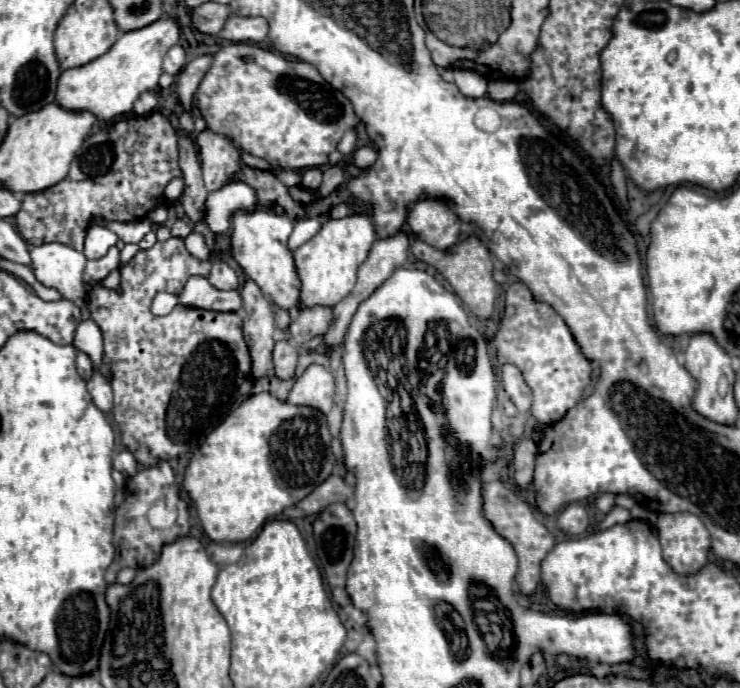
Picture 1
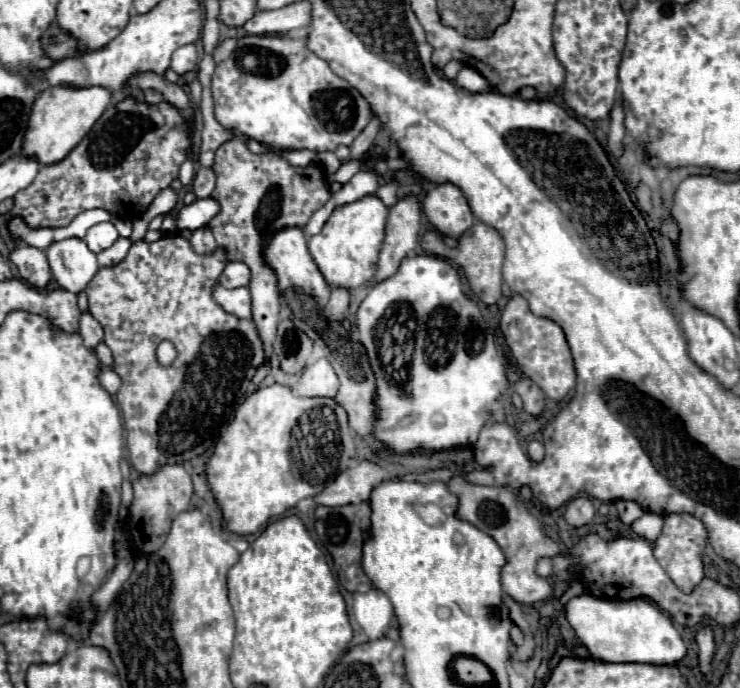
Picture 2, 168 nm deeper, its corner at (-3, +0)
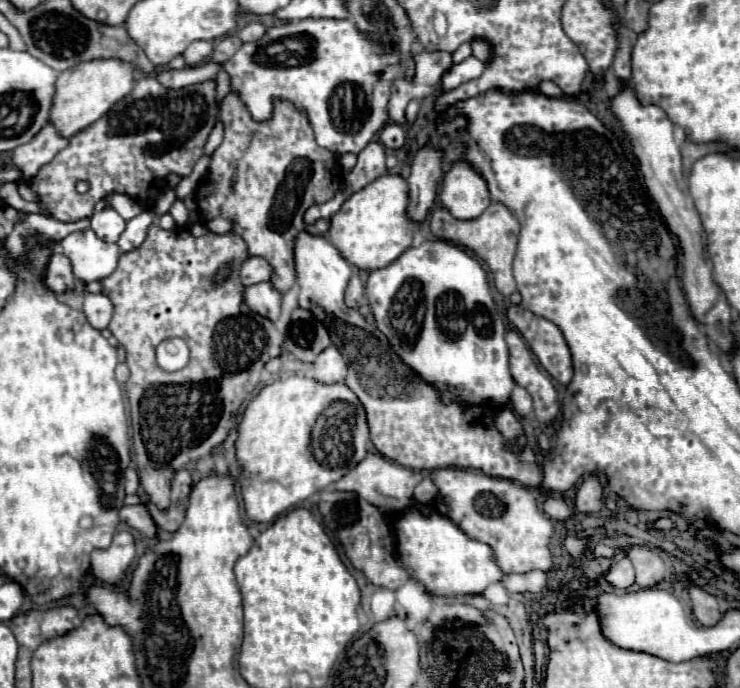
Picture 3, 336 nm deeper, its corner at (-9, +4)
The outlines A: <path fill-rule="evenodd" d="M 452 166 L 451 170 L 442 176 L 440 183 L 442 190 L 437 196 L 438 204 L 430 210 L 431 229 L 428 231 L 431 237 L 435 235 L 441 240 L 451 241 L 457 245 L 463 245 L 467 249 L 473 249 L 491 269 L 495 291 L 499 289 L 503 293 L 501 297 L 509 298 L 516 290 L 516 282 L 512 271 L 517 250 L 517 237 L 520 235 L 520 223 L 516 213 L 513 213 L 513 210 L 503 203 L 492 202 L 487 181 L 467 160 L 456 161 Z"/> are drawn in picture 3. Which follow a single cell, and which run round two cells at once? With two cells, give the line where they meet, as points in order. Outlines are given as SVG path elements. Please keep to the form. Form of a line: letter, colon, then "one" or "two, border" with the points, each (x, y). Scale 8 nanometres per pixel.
A: two, border (492, 202), (475, 218), (468, 219), (457, 218), (444, 206), (437, 204)

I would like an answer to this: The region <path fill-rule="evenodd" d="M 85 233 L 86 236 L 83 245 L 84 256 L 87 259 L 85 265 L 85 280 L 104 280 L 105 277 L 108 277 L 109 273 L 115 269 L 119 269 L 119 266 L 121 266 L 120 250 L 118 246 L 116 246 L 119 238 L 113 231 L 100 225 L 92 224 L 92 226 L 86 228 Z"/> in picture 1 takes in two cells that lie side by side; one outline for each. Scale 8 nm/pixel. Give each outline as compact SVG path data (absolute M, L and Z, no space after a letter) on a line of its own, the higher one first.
M92 224L86 228L85 233L83 252L87 260L104 257L110 247L116 246L116 242L119 241L118 236L113 231L100 225Z
M118 246L110 247L104 257L87 260L85 265L85 280L104 280L108 274L121 266L120 250Z

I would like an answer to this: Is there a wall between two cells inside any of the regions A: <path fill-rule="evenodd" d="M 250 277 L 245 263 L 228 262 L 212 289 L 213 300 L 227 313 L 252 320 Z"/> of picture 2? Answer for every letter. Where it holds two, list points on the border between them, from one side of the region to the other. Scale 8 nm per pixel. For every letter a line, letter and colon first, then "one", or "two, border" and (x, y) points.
A: two, border (218, 283), (227, 288), (245, 285), (248, 287)

